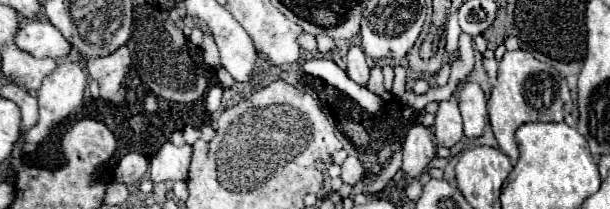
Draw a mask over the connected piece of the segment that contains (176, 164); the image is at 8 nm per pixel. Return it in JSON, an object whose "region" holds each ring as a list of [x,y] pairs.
{"region":[[[166,142],[150,162],[150,180],[154,184],[166,180],[186,180],[190,166],[192,146],[174,146]]]}

